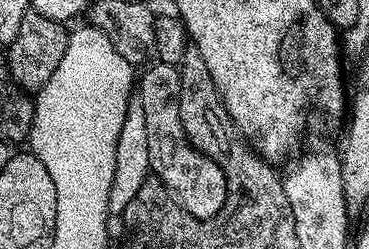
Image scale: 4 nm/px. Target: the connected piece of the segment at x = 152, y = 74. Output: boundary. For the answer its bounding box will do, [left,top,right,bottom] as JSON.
[139,61,227,221]

